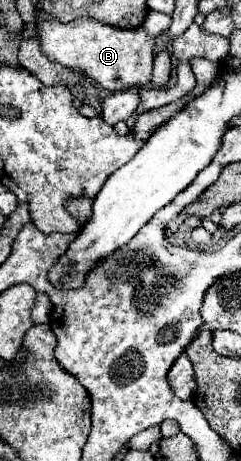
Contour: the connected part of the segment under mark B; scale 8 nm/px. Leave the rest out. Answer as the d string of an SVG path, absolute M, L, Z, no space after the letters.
M83 17L71 23L61 23L59 19L49 19L45 23L37 21L37 31L41 39L41 49L47 57L59 61L61 65L87 71L89 77L95 79L103 89L139 89L151 79L155 37L151 37L143 25L139 29L119 29L97 19Z

